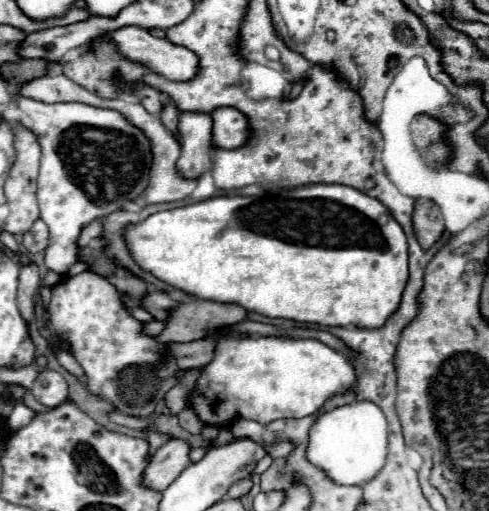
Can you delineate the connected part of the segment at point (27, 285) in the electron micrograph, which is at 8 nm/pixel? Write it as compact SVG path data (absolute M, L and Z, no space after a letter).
M37 264L21 266L17 304L19 304L19 310L21 310L21 314L23 314L23 318L25 318L27 322L33 320L33 298L35 298L35 294L37 294L39 282L41 282L41 278L39 278Z

